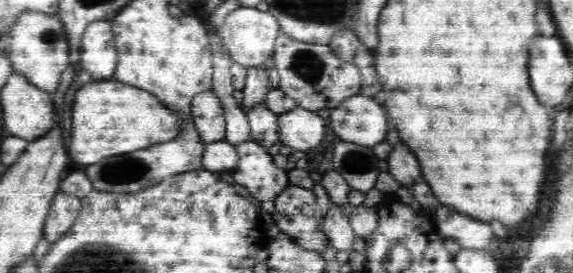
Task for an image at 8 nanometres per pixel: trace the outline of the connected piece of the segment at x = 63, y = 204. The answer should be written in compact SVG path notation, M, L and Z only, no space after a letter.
M57 192L51 202L51 209L44 225L44 241L53 243L67 233L82 209L81 198Z

